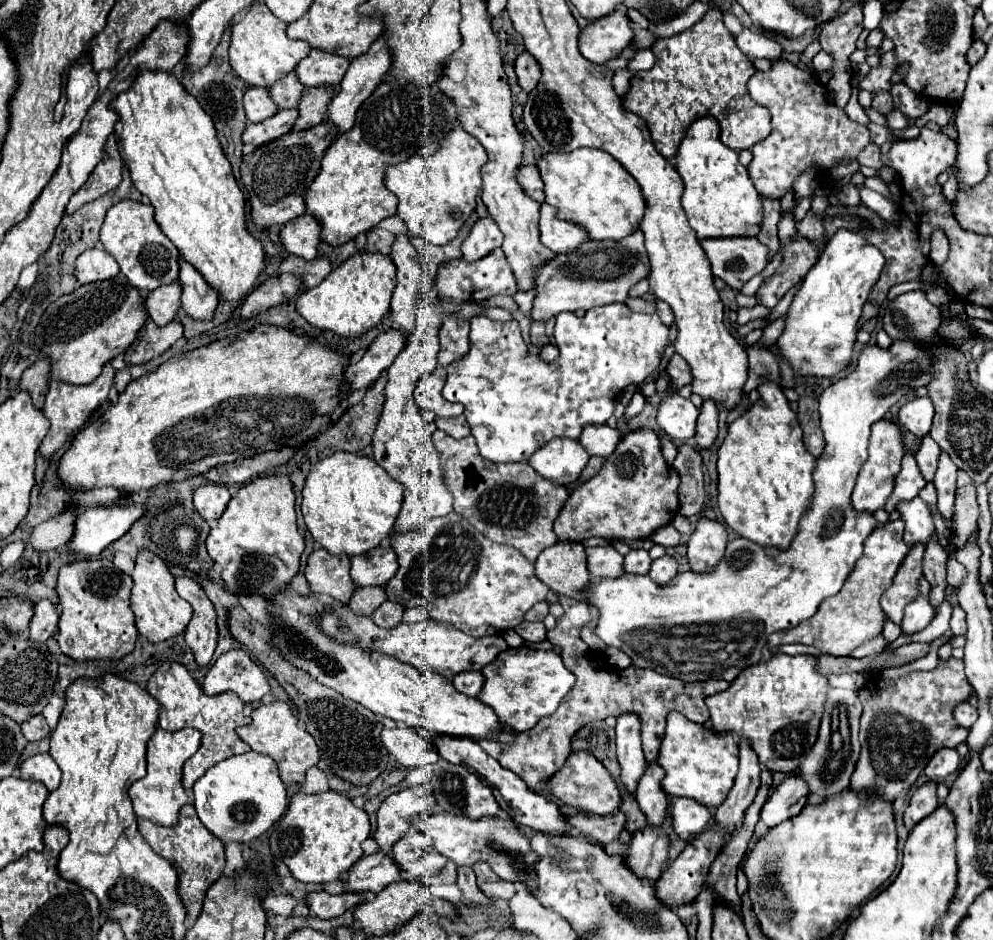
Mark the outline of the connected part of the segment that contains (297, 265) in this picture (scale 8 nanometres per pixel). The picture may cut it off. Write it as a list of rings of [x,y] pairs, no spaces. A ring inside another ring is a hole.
[[[290,255],[290,257],[284,257],[284,261],[280,263],[276,275],[292,273],[292,275],[300,277],[302,283],[310,289],[310,287],[316,287],[330,271],[332,271],[332,267],[330,267],[330,261],[326,257],[314,259],[314,261],[304,261],[300,257]]]

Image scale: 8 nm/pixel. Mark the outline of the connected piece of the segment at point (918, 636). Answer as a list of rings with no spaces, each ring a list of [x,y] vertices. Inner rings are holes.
[[[945,599],[939,607],[934,619],[924,630],[911,636],[904,636],[904,634],[902,634],[898,639],[896,639],[896,641],[889,643],[886,649],[894,649],[896,647],[900,647],[900,645],[911,642],[930,643],[950,629],[949,620],[951,618],[951,614],[951,604],[947,599]]]

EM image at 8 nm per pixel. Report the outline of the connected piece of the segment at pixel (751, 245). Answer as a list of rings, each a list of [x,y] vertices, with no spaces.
[[[702,239],[700,241],[714,277],[732,289],[740,289],[748,279],[768,265],[768,249],[750,239]]]

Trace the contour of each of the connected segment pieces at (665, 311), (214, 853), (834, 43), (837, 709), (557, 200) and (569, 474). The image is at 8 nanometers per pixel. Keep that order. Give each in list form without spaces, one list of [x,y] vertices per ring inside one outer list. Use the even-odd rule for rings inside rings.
[[[658,301],[658,303],[656,303],[656,313],[658,313],[660,321],[662,321],[666,327],[670,327],[670,325],[672,325],[672,321],[674,321],[674,315],[672,315],[670,307],[668,307],[664,301]]]
[[[186,803],[178,815],[178,823],[174,827],[162,827],[156,823],[150,823],[148,819],[140,819],[138,821],[138,831],[142,833],[142,837],[150,843],[150,847],[162,855],[164,859],[168,859],[180,879],[180,897],[184,901],[184,907],[188,911],[188,917],[194,921],[198,919],[200,911],[202,911],[202,903],[206,897],[208,887],[222,875],[224,869],[224,845],[220,839],[214,839],[214,835],[210,835],[210,831],[206,831],[206,827],[202,827],[202,821],[198,819],[194,805]]]
[[[862,3],[852,5],[844,15],[838,15],[830,19],[820,35],[820,47],[826,51],[834,63],[832,63],[832,81],[828,83],[828,91],[834,95],[834,101],[838,107],[846,107],[850,99],[850,77],[852,77],[852,65],[850,55],[856,51],[856,39],[862,33]]]
[[[830,689],[826,695],[826,707],[822,713],[822,723],[814,747],[802,755],[798,775],[808,783],[814,795],[834,795],[842,793],[850,785],[854,765],[858,761],[860,743],[858,743],[858,721],[862,715],[862,705],[858,693],[850,689]]]
[[[574,149],[570,153],[546,153],[536,165],[522,165],[518,169],[516,179],[520,187],[538,203],[544,203],[546,195],[546,203],[558,209],[558,217],[586,227],[590,239],[618,241],[638,229],[638,221],[644,215],[644,197],[640,185],[606,151]]]
[[[562,437],[562,439],[552,439],[544,447],[540,447],[528,459],[528,463],[544,479],[568,487],[580,477],[588,459],[590,455],[582,449],[578,441]]]

